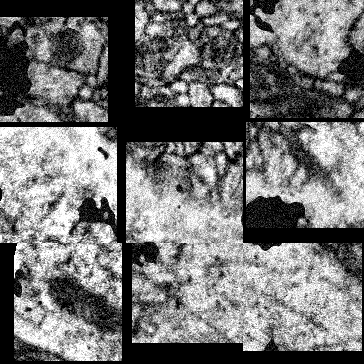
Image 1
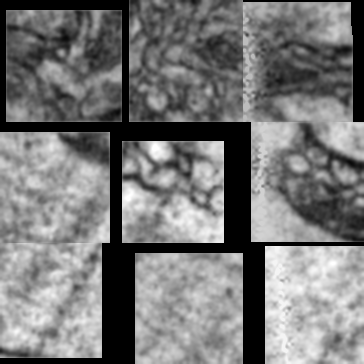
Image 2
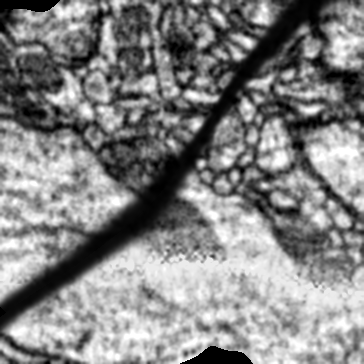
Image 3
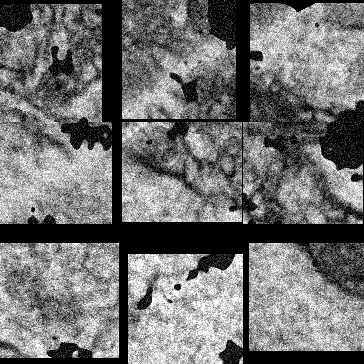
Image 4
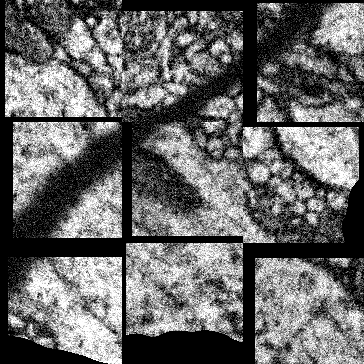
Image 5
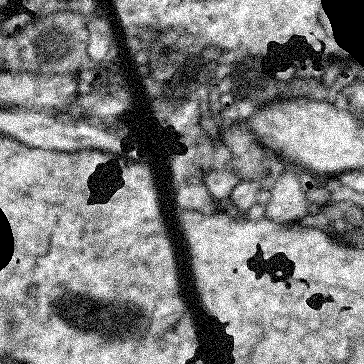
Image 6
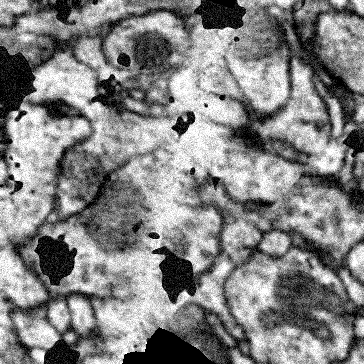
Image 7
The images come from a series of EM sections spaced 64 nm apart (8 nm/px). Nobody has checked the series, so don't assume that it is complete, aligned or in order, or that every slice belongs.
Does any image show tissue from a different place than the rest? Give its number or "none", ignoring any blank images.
7

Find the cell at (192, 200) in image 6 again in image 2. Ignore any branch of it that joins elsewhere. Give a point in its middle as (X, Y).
(165, 178)

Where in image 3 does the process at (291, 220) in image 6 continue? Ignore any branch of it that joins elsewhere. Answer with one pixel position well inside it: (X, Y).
(278, 150)

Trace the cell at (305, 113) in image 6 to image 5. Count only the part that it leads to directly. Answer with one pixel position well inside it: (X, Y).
(322, 146)

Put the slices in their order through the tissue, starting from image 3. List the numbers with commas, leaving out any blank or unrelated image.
3, 5, 2, 4, 1, 6

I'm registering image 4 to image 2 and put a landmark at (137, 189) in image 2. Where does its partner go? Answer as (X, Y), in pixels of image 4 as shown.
(180, 187)

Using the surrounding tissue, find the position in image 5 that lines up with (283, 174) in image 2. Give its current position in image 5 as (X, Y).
(248, 184)

